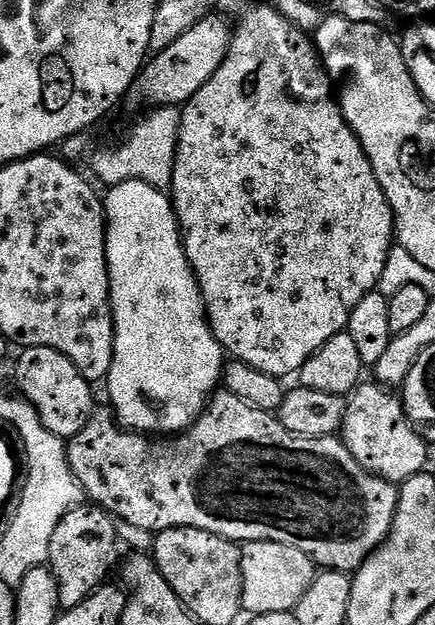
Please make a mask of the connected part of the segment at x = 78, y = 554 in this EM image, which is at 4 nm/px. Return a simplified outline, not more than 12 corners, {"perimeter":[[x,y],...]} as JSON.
{"perimeter":[[82,502],[55,526],[47,567],[62,609],[110,579],[114,517]]}

